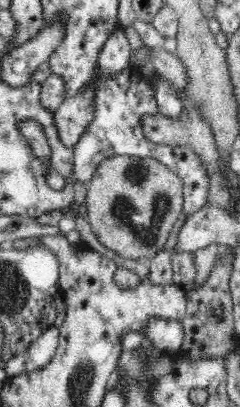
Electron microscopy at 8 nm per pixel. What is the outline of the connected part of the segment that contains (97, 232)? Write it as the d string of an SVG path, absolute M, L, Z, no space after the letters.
M114 156L103 159L95 168L92 179L87 183L85 213L91 225L92 233L98 241L108 249L116 252L124 259L152 260L162 249L170 237L174 223L183 210L183 181L164 167L164 179L158 183L154 175L148 175L147 169L158 165L156 158L137 158L136 156Z

